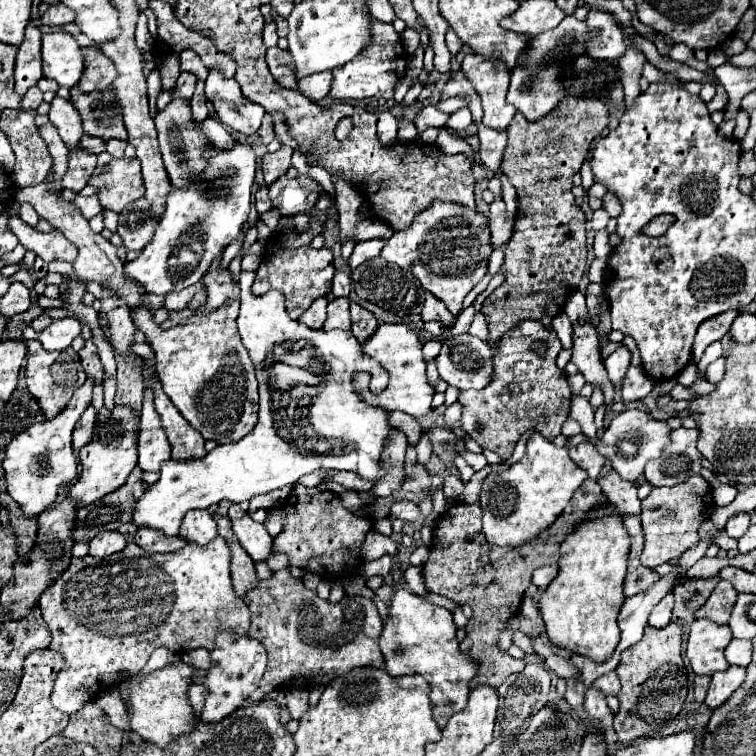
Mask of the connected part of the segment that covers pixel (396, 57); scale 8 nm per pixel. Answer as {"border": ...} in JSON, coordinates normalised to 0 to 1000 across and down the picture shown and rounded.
{"border":[[[489,24],[489,42],[492,56],[489,66],[479,66],[479,71],[471,71],[458,87],[439,93],[439,111],[437,111],[437,127],[444,132],[481,132],[481,130],[519,130],[521,111],[534,101],[540,87],[540,71],[532,61],[529,45],[521,40],[519,32],[503,29],[497,24]]]}

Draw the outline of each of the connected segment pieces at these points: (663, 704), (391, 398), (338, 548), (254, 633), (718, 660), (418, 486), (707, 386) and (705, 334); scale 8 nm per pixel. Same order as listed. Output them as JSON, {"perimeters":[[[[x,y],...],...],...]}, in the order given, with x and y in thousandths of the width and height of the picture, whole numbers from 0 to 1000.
{"perimeters":[[[[886,823],[873,833],[854,828],[852,844],[823,862],[820,878],[815,881],[815,892],[823,902],[823,913],[817,921],[820,942],[812,947],[812,966],[823,984],[860,974],[860,968],[873,966],[899,942],[910,913],[907,886],[899,870],[899,852],[902,833],[892,823]]],[[[503,429],[500,437],[479,455],[479,463],[500,476],[505,481],[505,487],[516,495],[516,505],[511,511],[511,516],[500,524],[495,524],[487,516],[487,505],[489,505],[489,495],[484,492],[474,492],[468,495],[468,513],[474,516],[476,526],[489,534],[489,537],[500,537],[505,542],[529,542],[537,545],[548,553],[556,553],[561,548],[569,545],[569,532],[574,524],[574,513],[566,508],[563,500],[563,481],[561,481],[561,471],[558,471],[558,455],[553,450],[553,444],[537,431],[537,429]]],[[[389,643],[376,663],[376,701],[362,712],[362,733],[373,730],[381,735],[384,749],[394,749],[405,757],[429,762],[431,767],[452,767],[474,754],[479,746],[476,722],[492,693],[460,677],[442,651],[423,651],[421,646]]],[[[376,751],[357,765],[344,767],[323,794],[333,812],[328,841],[341,844],[354,865],[354,884],[347,905],[331,921],[331,931],[341,929],[360,913],[378,910],[378,902],[394,897],[418,897],[421,905],[434,905],[466,884],[508,884],[508,870],[500,854],[505,817],[495,796],[487,791],[455,788],[450,796],[439,799],[426,794],[415,780],[407,780],[399,767],[386,765],[381,751]]],[[[918,820],[907,854],[907,868],[918,892],[944,892],[960,886],[958,857],[968,847],[966,828],[950,828],[942,820]]],[[[550,611],[545,627],[534,632],[532,646],[526,648],[526,653],[516,653],[516,661],[521,661],[521,664],[524,661],[542,661],[548,667],[556,667],[566,651],[569,651],[566,624],[563,624],[561,614]]],[[[926,491],[923,492],[921,504],[910,512],[910,515],[913,515],[915,520],[925,524],[938,521],[939,519],[942,519],[942,516],[944,516],[944,513],[947,513],[947,509],[942,509],[940,507],[934,504]]],[[[966,410],[960,415],[952,415],[952,418],[944,418],[944,421],[937,421],[934,426],[929,426],[929,431],[923,434],[923,439],[918,444],[918,458],[915,458],[918,479],[923,479],[929,474],[929,466],[939,452],[952,450],[966,437],[974,418],[976,418],[976,410]]]]}

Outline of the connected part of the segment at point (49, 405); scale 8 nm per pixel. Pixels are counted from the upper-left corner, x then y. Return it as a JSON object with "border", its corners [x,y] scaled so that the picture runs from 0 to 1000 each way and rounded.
{"border":[[[37,450],[34,460],[37,460],[37,471],[34,471],[37,519],[42,521],[42,526],[50,529],[61,556],[74,553],[87,540],[87,532],[93,532],[98,516],[103,516],[103,511],[108,511],[108,505],[114,505],[114,495],[108,489],[106,474],[95,460],[90,460],[85,466],[63,466],[56,460],[56,455],[50,450]]]}

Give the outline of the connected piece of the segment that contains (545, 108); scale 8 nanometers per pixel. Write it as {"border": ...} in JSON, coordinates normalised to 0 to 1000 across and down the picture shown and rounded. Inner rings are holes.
{"border":[[[749,21],[733,40],[725,40],[722,45],[712,45],[704,50],[696,71],[690,71],[688,85],[680,90],[675,116],[672,116],[672,135],[683,140],[685,148],[693,151],[696,159],[706,161],[709,156],[722,153],[743,130],[746,119],[738,111],[738,101],[746,93],[746,82],[751,74],[767,74],[772,71],[772,50],[778,50],[783,42],[775,40],[778,34],[759,21]]]}

